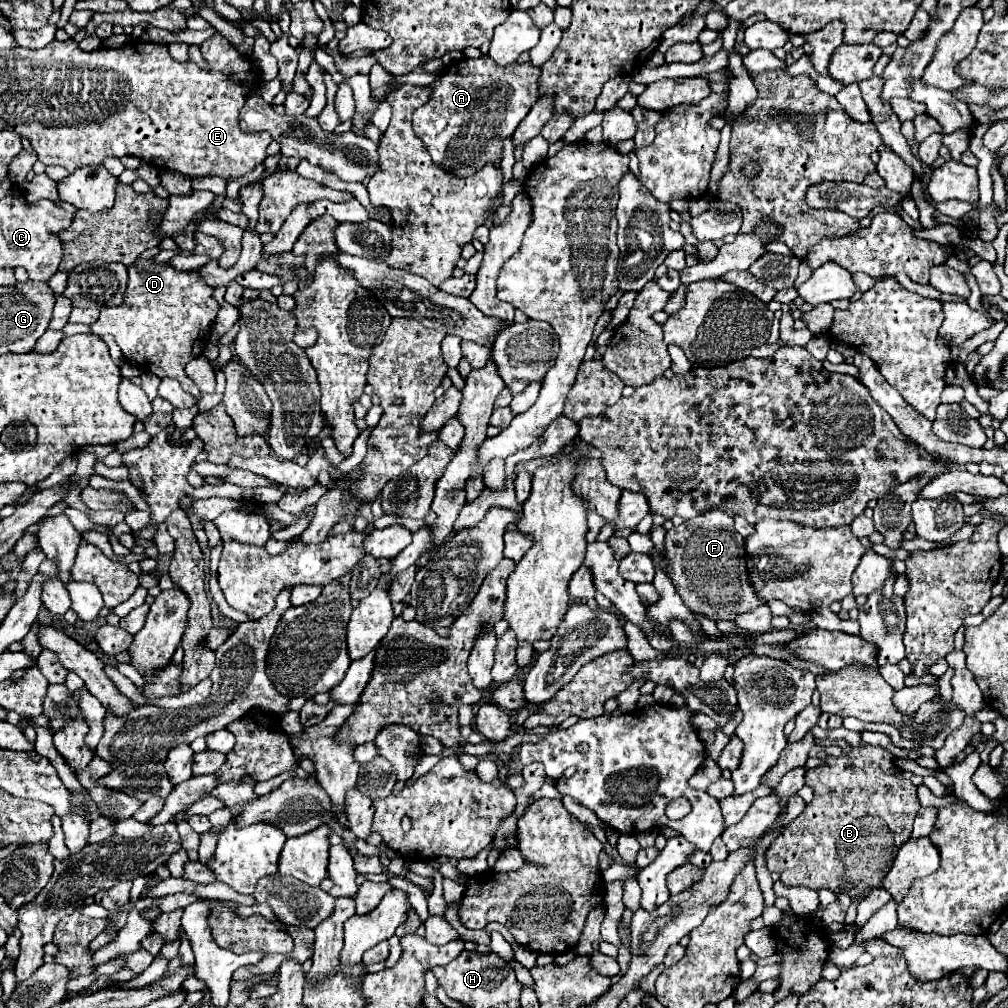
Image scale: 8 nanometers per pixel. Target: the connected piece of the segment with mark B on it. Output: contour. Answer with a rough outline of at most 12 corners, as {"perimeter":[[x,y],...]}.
{"perimeter":[[865,742],[806,772],[766,852],[788,886],[864,896],[920,810]]}

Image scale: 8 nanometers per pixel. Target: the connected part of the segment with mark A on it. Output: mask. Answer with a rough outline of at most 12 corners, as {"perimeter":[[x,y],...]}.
{"perimeter":[[466,58],[432,84],[414,132],[470,176],[538,100],[540,68]]}

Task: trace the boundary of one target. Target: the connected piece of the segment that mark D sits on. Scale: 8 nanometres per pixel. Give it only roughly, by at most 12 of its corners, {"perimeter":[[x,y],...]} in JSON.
{"perimeter":[[138,256],[90,328],[128,362],[197,387],[220,304],[198,272]]}

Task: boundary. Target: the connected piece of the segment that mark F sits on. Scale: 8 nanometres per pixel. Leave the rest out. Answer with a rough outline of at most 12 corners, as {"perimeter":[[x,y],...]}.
{"perimeter":[[722,510],[666,532],[670,578],[694,614],[762,604]]}

